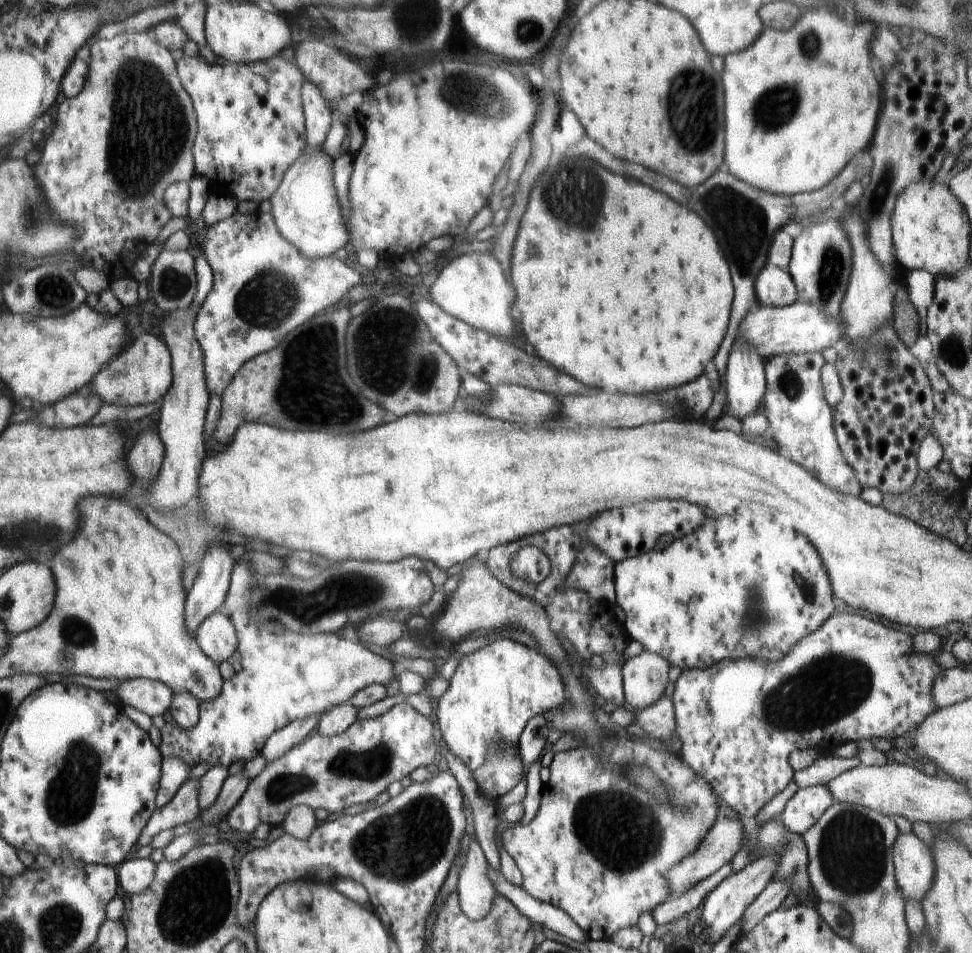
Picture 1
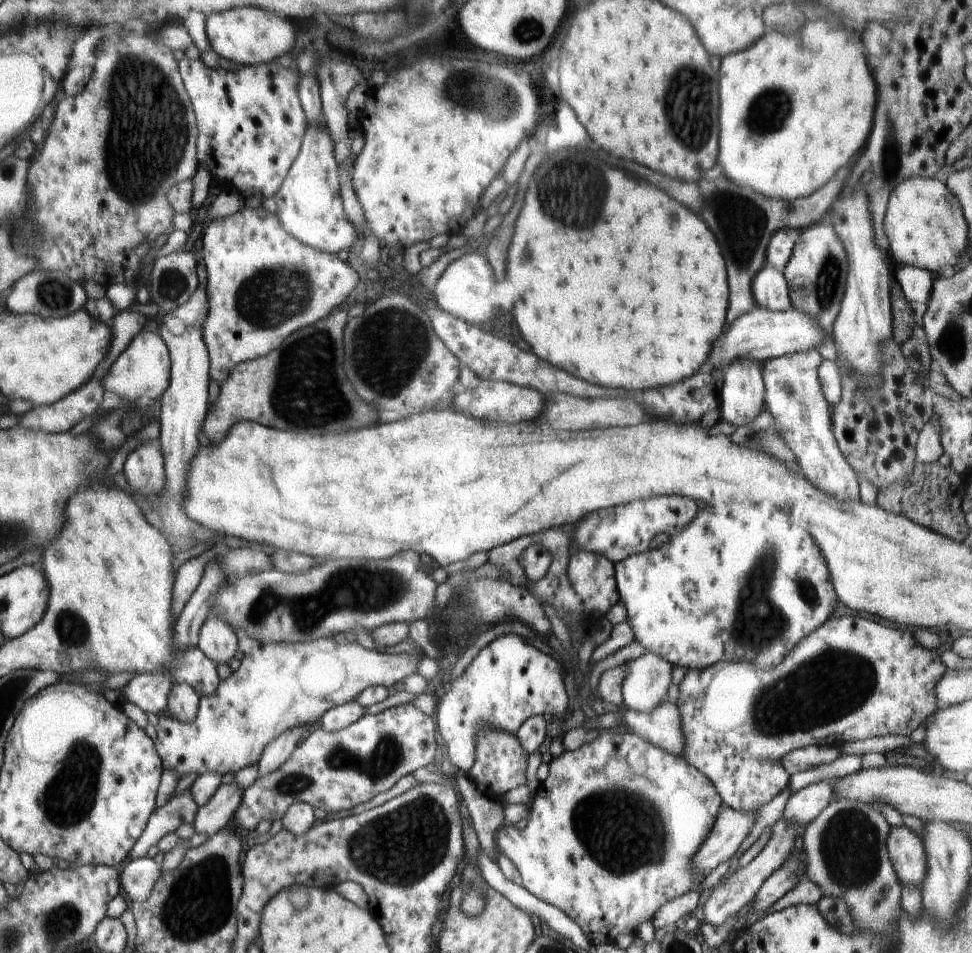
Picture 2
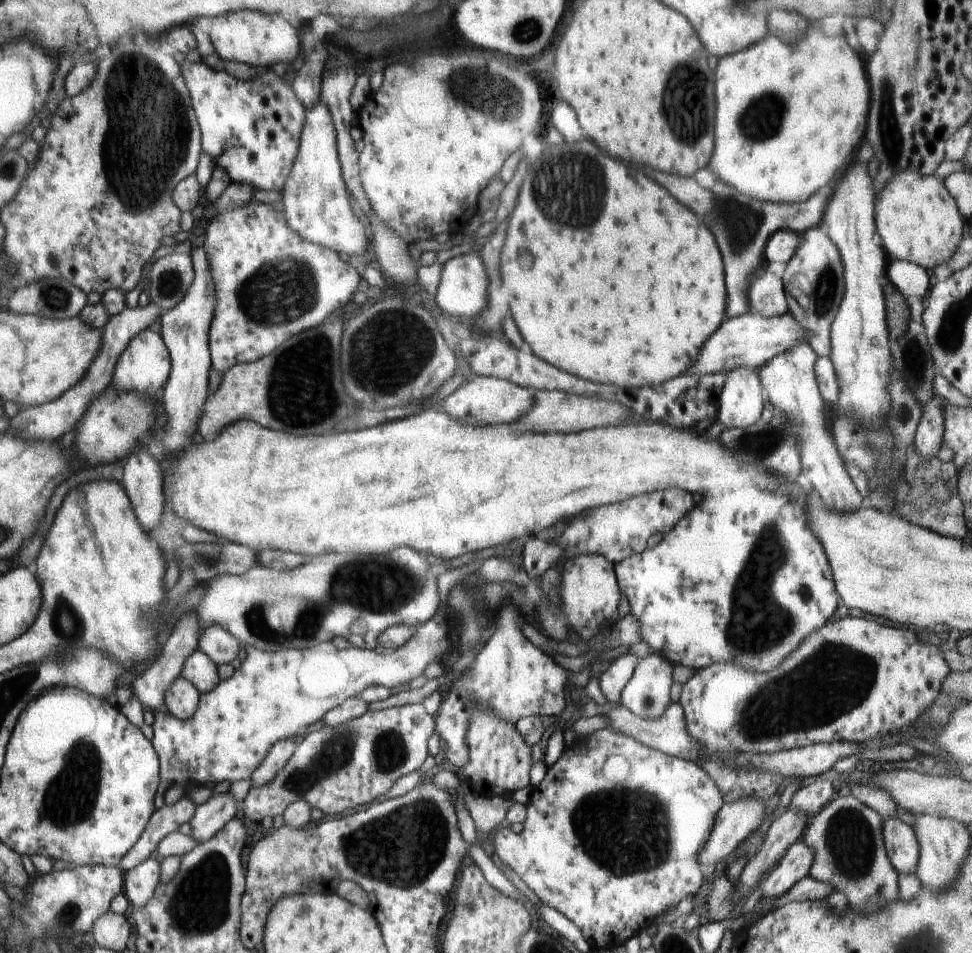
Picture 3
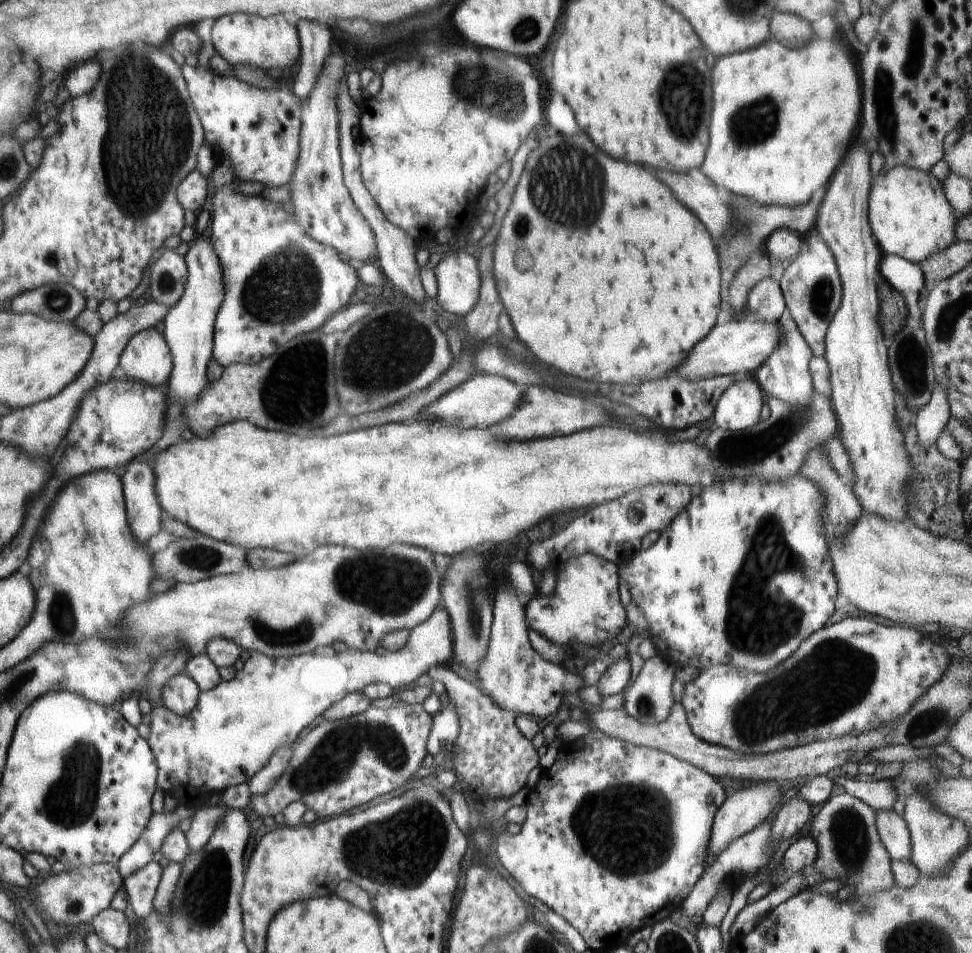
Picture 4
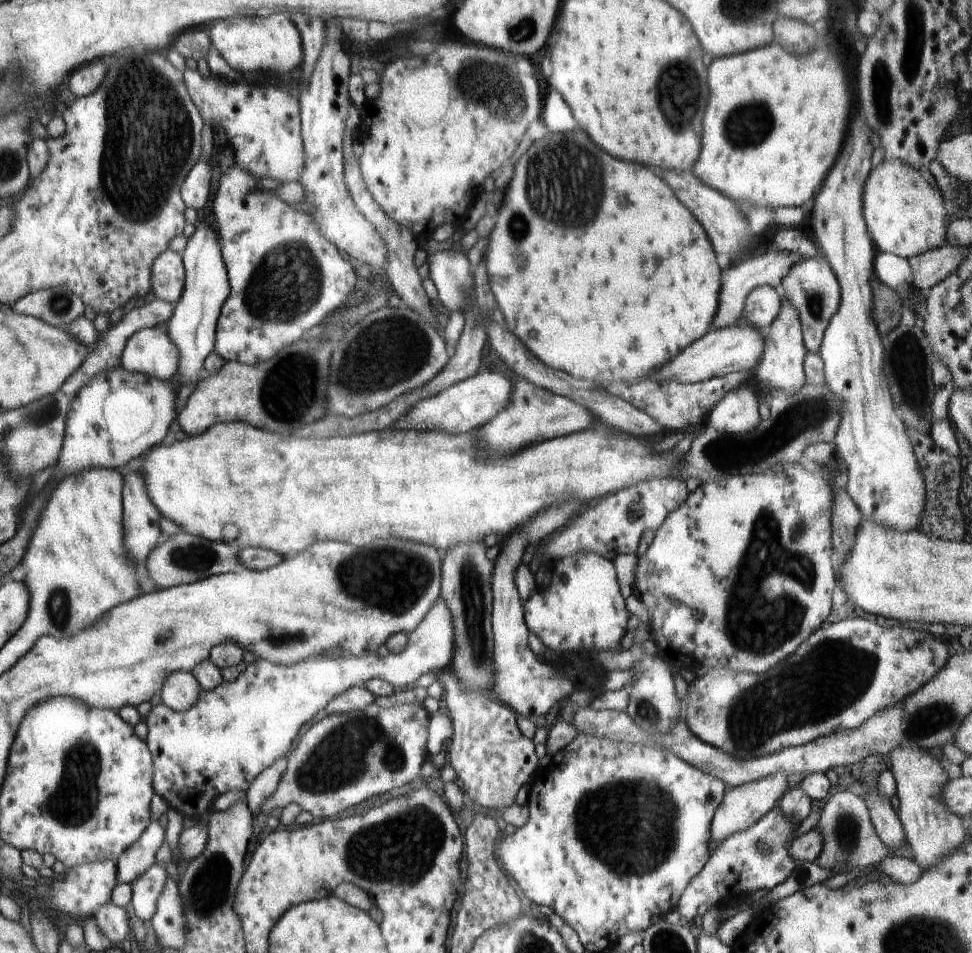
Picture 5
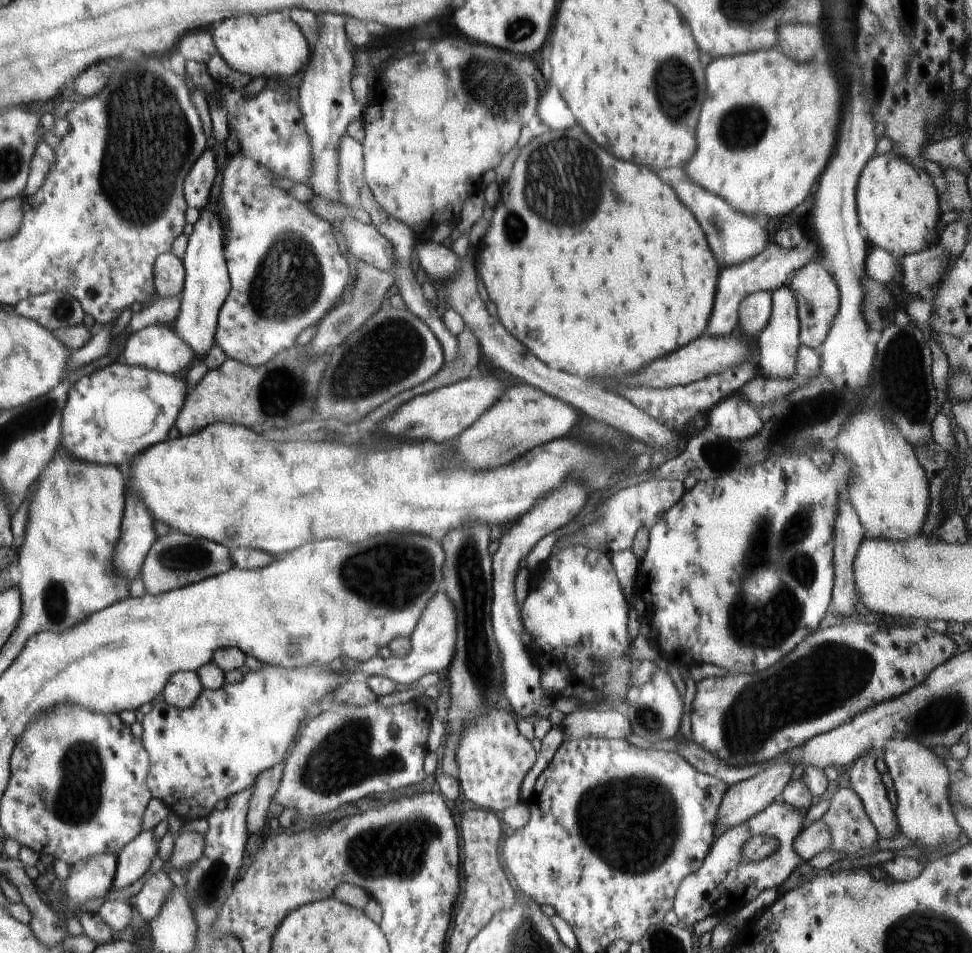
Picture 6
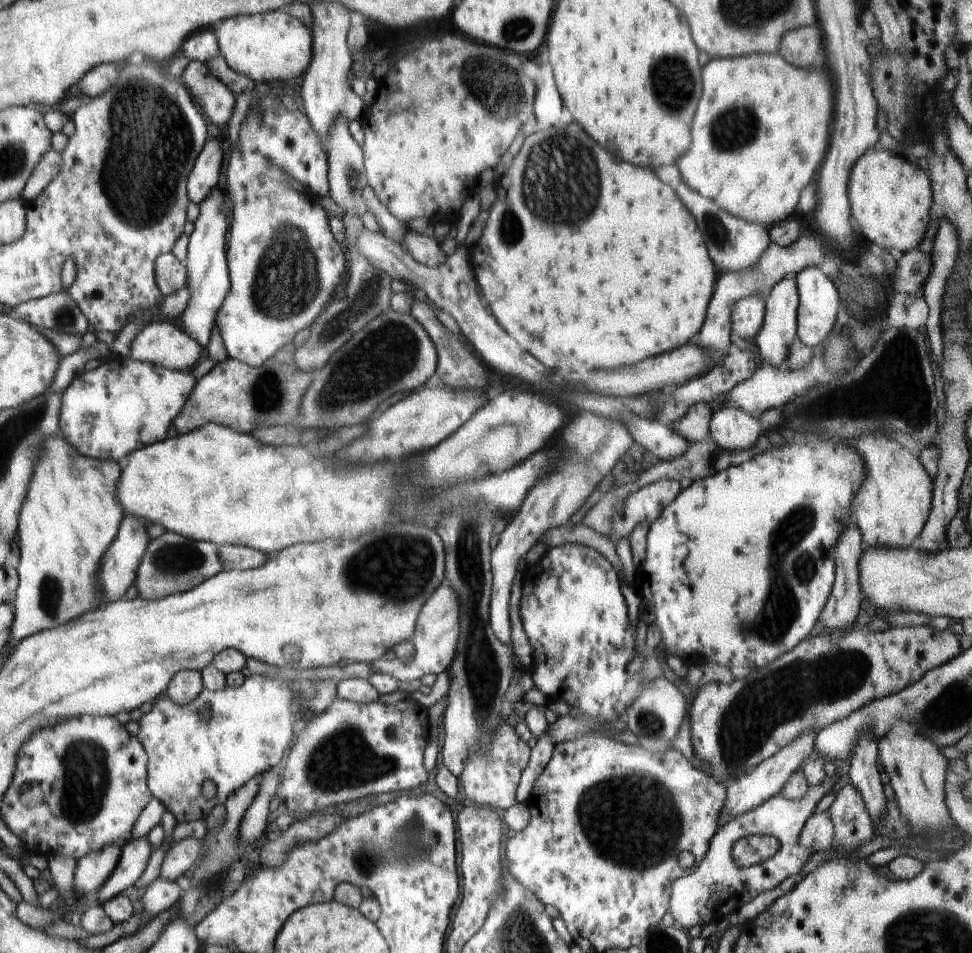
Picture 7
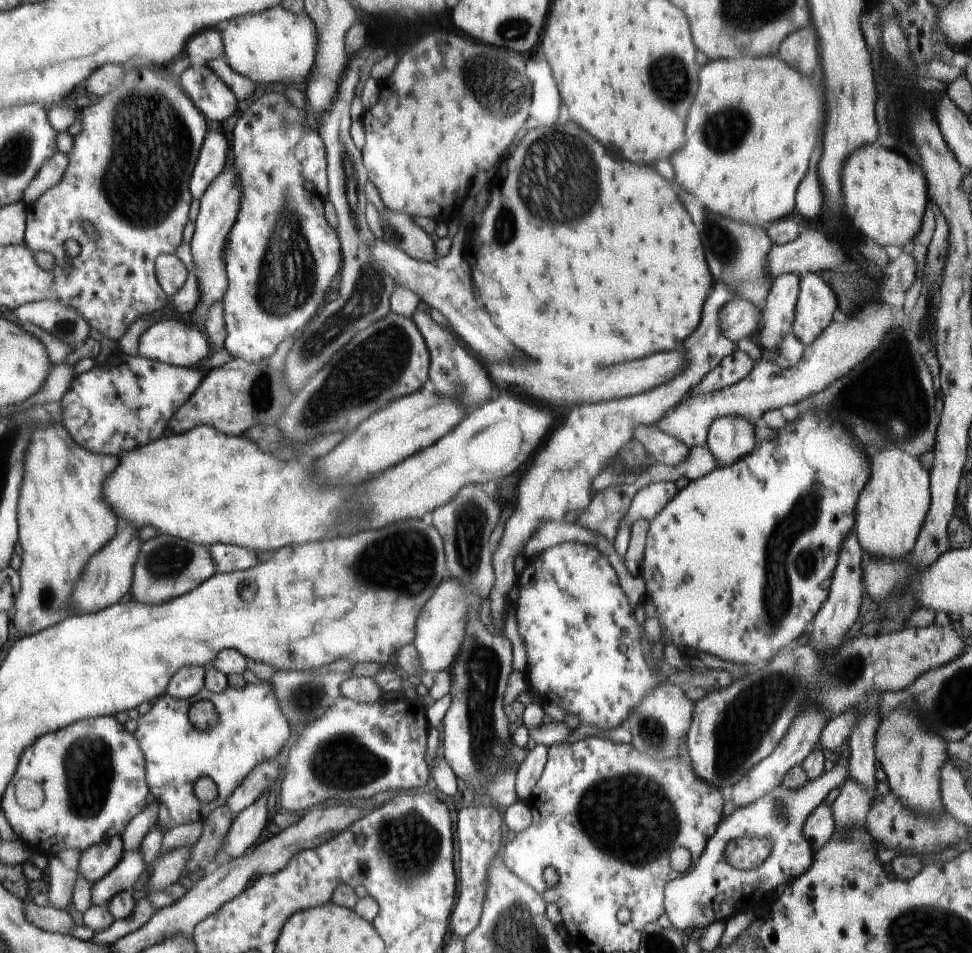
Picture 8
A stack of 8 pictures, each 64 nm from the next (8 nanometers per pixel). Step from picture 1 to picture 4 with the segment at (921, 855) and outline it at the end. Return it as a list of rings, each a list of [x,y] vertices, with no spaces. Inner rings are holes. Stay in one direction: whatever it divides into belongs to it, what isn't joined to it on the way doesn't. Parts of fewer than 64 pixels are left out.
[[[893,808],[886,812],[876,812],[876,828],[888,851],[890,860],[909,862],[912,856],[910,830],[904,819]]]

